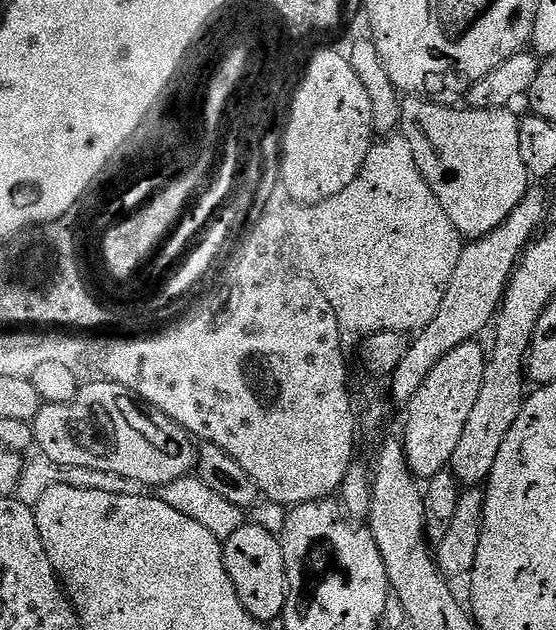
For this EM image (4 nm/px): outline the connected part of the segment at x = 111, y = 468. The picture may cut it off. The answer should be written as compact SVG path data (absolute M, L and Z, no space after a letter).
M97 378L94 384L78 387L77 397L66 404L42 403L39 414L32 422L33 443L36 451L58 468L86 468L103 470L119 478L135 478L135 482L148 484L159 490L165 484L190 475L195 468L195 440L174 420L167 418L155 406L146 404L128 388Z

